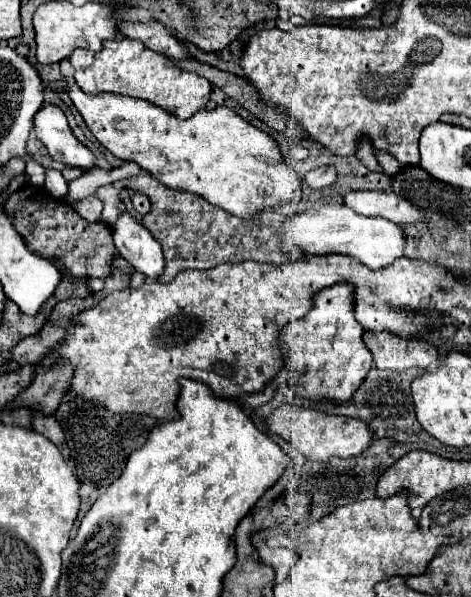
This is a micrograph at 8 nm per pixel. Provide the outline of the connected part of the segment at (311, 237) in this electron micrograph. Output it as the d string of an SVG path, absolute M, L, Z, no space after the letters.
M325 206L321 210L295 214L285 222L281 236L281 250L293 252L299 246L305 254L345 254L363 262L371 270L389 266L393 260L405 256L405 232L401 226L385 220L357 214L347 206Z

